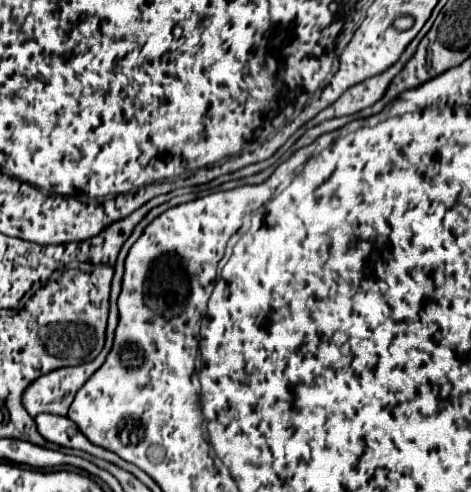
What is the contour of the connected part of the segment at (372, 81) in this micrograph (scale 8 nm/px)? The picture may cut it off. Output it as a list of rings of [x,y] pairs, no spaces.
[[[402,56],[392,68],[388,68],[388,70],[382,72],[380,76],[368,78],[368,80],[364,80],[364,82],[354,84],[352,88],[348,88],[334,104],[330,104],[328,108],[324,108],[324,112],[320,112],[316,118],[312,118],[312,120],[308,122],[308,128],[318,126],[318,124],[324,122],[324,120],[330,120],[330,118],[336,118],[336,116],[356,114],[356,112],[360,112],[362,108],[372,106],[376,100],[382,98],[382,94],[386,92],[388,84],[390,84],[392,78],[404,68],[404,64],[406,64],[406,56]]]

